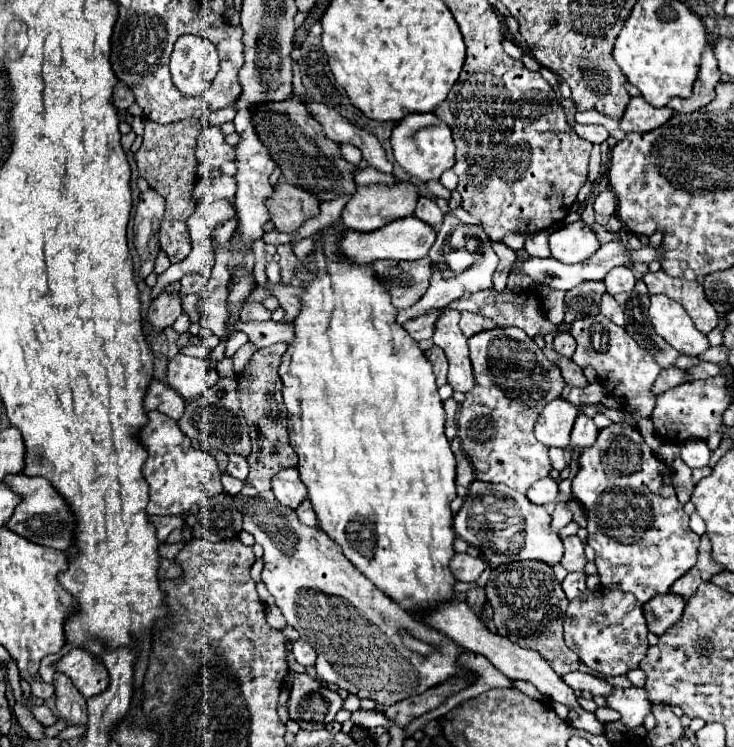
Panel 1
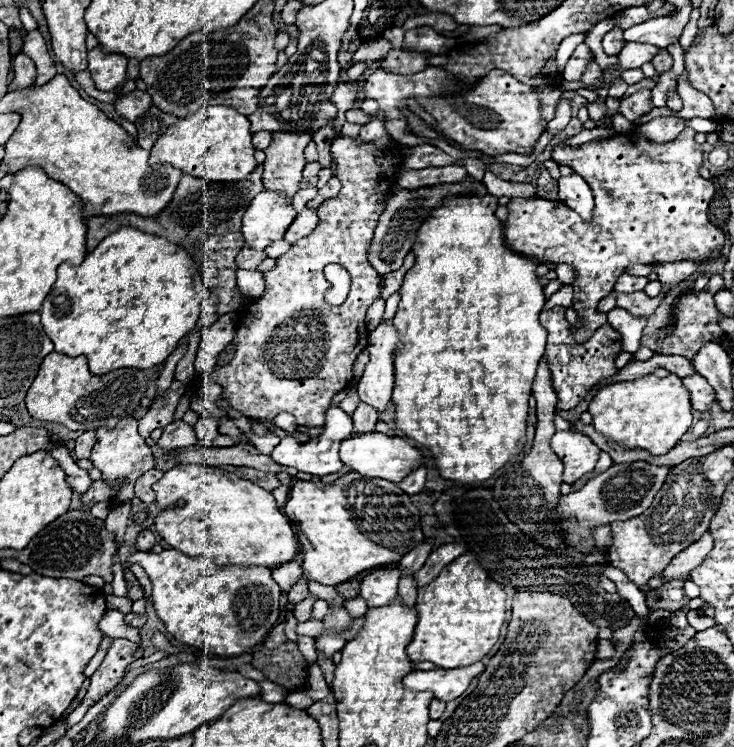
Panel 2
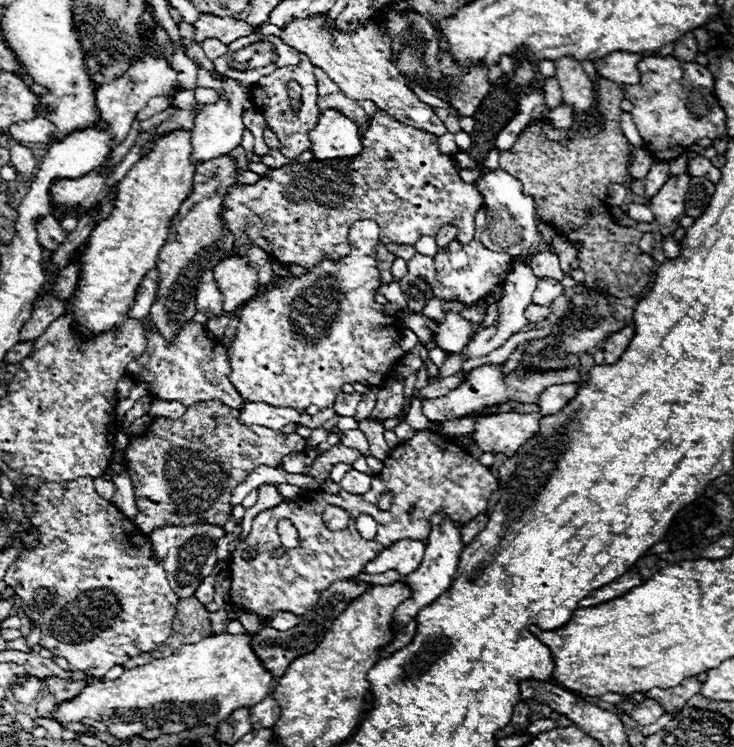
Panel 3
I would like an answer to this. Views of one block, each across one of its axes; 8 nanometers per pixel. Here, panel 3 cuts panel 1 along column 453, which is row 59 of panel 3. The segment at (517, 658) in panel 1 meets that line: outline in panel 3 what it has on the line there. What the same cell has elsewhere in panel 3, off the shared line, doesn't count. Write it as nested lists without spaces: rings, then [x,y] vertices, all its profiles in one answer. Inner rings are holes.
[[[608,54],[606,58],[600,58],[594,62],[594,68],[600,78],[618,82],[618,84],[638,84],[640,72],[636,64],[640,62],[640,54]]]

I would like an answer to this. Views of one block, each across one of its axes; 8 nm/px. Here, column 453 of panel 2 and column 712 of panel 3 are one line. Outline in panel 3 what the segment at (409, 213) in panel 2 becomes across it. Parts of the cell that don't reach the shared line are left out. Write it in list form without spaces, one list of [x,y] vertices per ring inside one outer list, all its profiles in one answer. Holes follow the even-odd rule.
[[[690,178],[690,188],[686,192],[686,206],[684,206],[684,212],[686,216],[692,216],[692,218],[700,218],[704,214],[704,210],[708,208],[708,202],[714,194],[714,184],[706,178]]]

